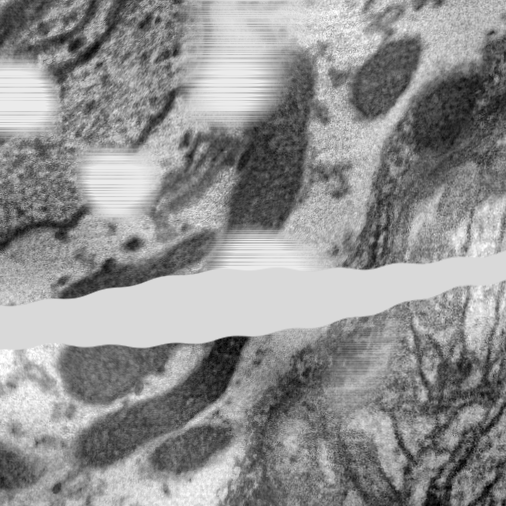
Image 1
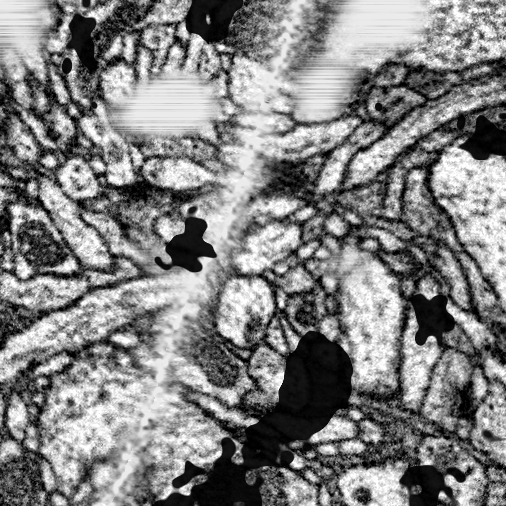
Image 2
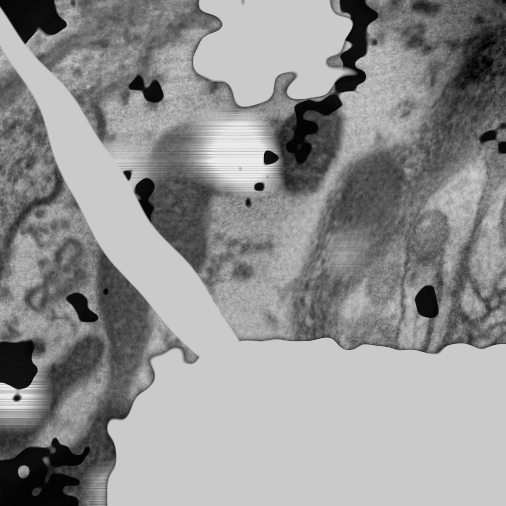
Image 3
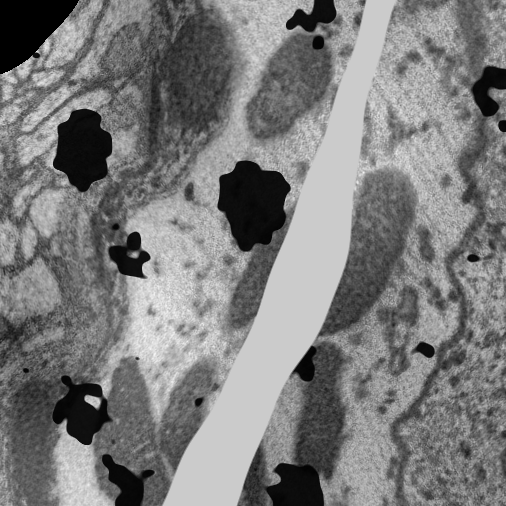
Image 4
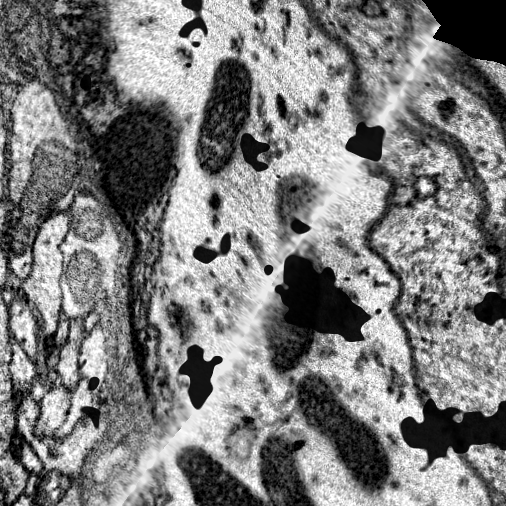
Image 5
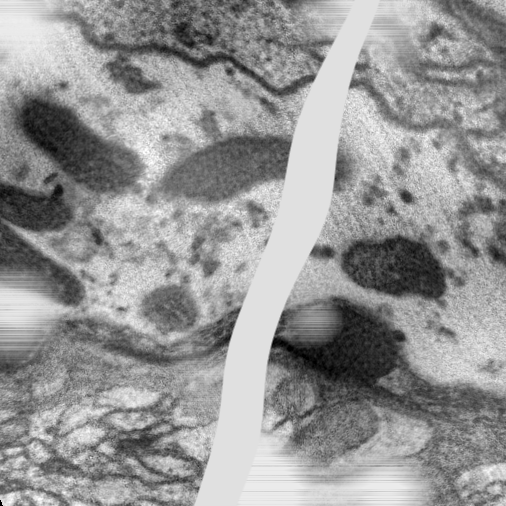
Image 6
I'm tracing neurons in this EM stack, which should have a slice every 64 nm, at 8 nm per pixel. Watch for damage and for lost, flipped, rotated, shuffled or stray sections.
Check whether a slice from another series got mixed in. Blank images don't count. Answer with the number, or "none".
2

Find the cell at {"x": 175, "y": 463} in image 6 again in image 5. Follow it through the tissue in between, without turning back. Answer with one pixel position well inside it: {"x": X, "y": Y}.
{"x": 21, "y": 320}

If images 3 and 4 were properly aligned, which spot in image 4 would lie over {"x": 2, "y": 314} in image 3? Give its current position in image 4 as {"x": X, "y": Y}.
{"x": 399, "y": 398}

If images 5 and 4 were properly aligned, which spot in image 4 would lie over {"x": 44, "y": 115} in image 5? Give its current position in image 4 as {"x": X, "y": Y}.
{"x": 135, "y": 0}

